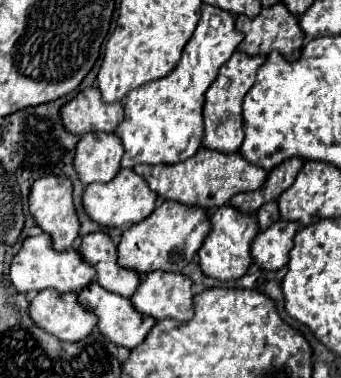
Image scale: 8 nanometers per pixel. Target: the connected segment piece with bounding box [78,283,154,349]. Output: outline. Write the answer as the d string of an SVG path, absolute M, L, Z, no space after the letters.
M90 283L78 293L78 303L98 317L98 331L104 337L126 349L140 345L154 325L150 317L144 317L132 309L130 299L108 293L96 283Z

